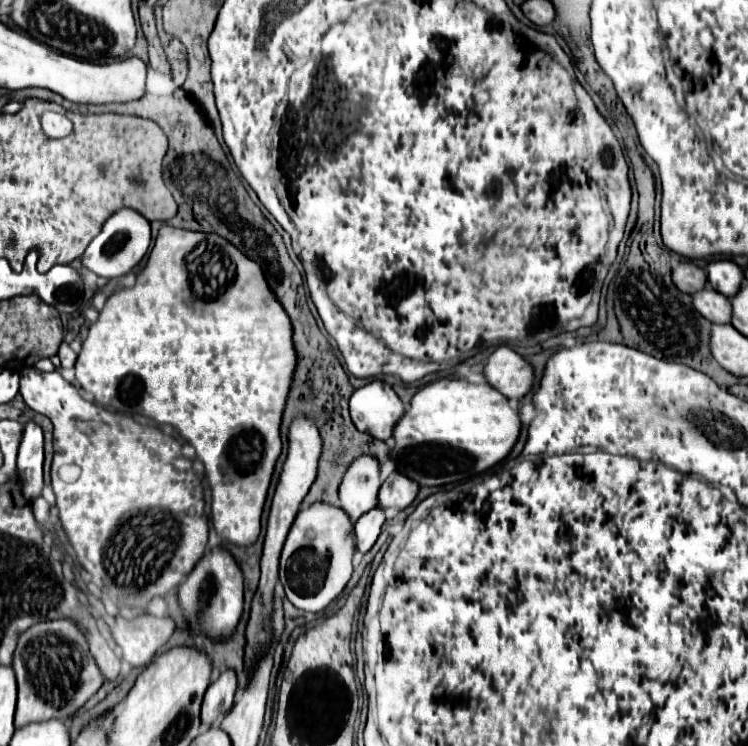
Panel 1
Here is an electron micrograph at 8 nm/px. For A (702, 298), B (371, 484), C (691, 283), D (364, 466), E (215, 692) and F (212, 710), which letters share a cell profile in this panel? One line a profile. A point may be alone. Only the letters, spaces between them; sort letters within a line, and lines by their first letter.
A
B D
C
E F

